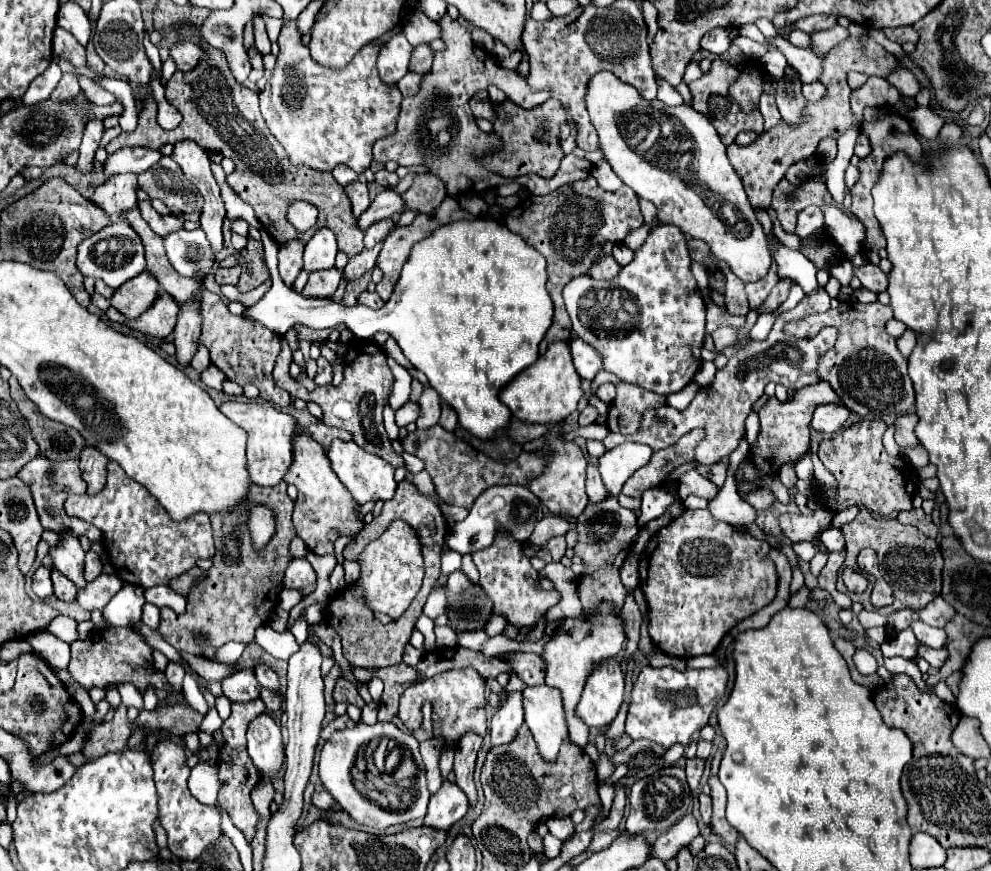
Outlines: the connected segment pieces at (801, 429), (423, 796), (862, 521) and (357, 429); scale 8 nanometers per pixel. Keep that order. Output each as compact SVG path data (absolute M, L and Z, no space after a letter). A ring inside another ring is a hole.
M820 382L814 386L806 386L796 390L794 398L780 402L778 398L768 398L768 402L758 410L760 416L760 434L756 442L750 446L750 462L758 470L762 478L774 478L778 476L780 468L784 464L796 464L800 456L808 450L810 444L810 420L812 410L826 402L842 402L838 400L838 394L830 388L828 382Z
M358 722L354 728L350 730L340 730L336 732L322 748L322 756L320 756L320 780L324 784L324 788L332 794L332 798L340 804L340 808L344 812L348 812L358 824L366 824L366 826L372 826L372 828L388 828L388 826L394 826L394 824L402 824L402 822L408 822L408 820L414 820L414 818L424 818L426 816L426 806L428 806L428 800L430 800L430 792L428 792L428 784L426 784L426 768L424 768L424 762L422 762L422 756L420 756L420 750L418 750L418 740L414 738L412 732L404 732L400 730L396 724L392 722L376 722L376 724L366 724L366 722ZM380 738L392 738L396 744L400 746L406 746L410 752L412 752L412 758L414 758L414 764L418 766L418 774L416 774L416 780L418 780L418 798L408 806L408 810L404 812L388 812L384 808L380 808L378 804L370 802L368 798L364 798L352 784L352 776L350 776L350 768L354 766L356 762L356 756L358 752L362 750L362 746L370 744L372 740L380 740Z
M866 508L860 510L860 514L856 516L854 522L842 526L842 534L846 538L846 560L844 566L856 566L856 554L864 548L872 548L878 554L878 562L884 568L886 580L894 590L894 604L880 608L880 614L892 614L896 610L902 608L910 608L910 610L922 610L926 608L936 596L940 596L940 588L942 588L942 554L938 544L924 536L922 532L918 532L912 526L906 526L902 532L900 530L882 530L876 528L874 524L874 514Z
M282 340L282 352L276 360L272 376L274 376L276 386L288 390L294 398L304 398L304 400L316 402L324 412L322 422L326 426L338 426L338 428L344 428L344 430L352 432L354 442L360 448L364 448L366 452L372 452L376 456L382 456L386 462L392 464L392 468L404 468L406 464L404 464L402 456L398 456L392 450L392 444L390 444L390 440L386 436L386 430L384 430L384 424L382 424L382 410L388 402L394 376L388 368L386 356L382 358L384 352L376 344L366 344L358 352L364 352L368 358L344 360L344 380L342 380L340 386L332 386L332 384L328 388L318 386L314 392L306 392L306 388L302 384L298 384L294 378L290 378L290 374L288 374L288 368L292 364L292 352L290 352L290 348L286 348L286 344Z

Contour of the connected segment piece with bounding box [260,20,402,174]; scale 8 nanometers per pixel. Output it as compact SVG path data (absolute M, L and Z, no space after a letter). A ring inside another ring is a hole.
M296 20L282 26L280 38L278 38L280 54L276 68L266 84L266 88L260 92L260 112L264 122L270 126L272 136L282 144L286 150L290 162L294 166L310 166L314 170L332 170L336 164L346 164L358 174L364 172L372 162L372 146L378 138L388 136L394 132L394 124L400 112L400 100L402 94L396 84L386 84L380 80L376 70L376 58L378 58L378 44L370 42L354 60L342 70L342 72L330 72L328 68L318 68L310 60L308 46L300 44L300 32L296 28ZM292 84L300 86L298 92L292 92Z

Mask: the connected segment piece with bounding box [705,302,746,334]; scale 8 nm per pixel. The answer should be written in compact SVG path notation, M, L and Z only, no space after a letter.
M710 302L710 304L706 306L705 331L708 332L708 334L712 334L712 332L714 332L716 328L720 328L720 326L734 326L734 328L740 328L740 326L744 326L744 322L746 322L744 316L734 318L734 316L730 316L726 310L718 308L714 302Z

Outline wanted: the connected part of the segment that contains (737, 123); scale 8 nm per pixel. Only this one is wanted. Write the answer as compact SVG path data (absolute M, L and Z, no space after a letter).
M716 58L716 60L712 62L710 72L704 74L700 80L696 80L696 82L690 84L690 90L692 90L692 96L694 96L694 108L710 120L710 124L718 130L718 134L720 134L720 138L722 138L722 142L724 142L726 146L728 146L730 142L734 142L736 134L742 132L742 130L754 130L756 134L760 134L760 132L764 130L764 128L762 128L762 124L764 124L762 114L760 114L760 112L744 114L742 108L740 108L740 104L738 104L738 102L732 98L732 94L730 94L730 86L738 80L738 76L740 76L738 70L730 68L724 60Z

